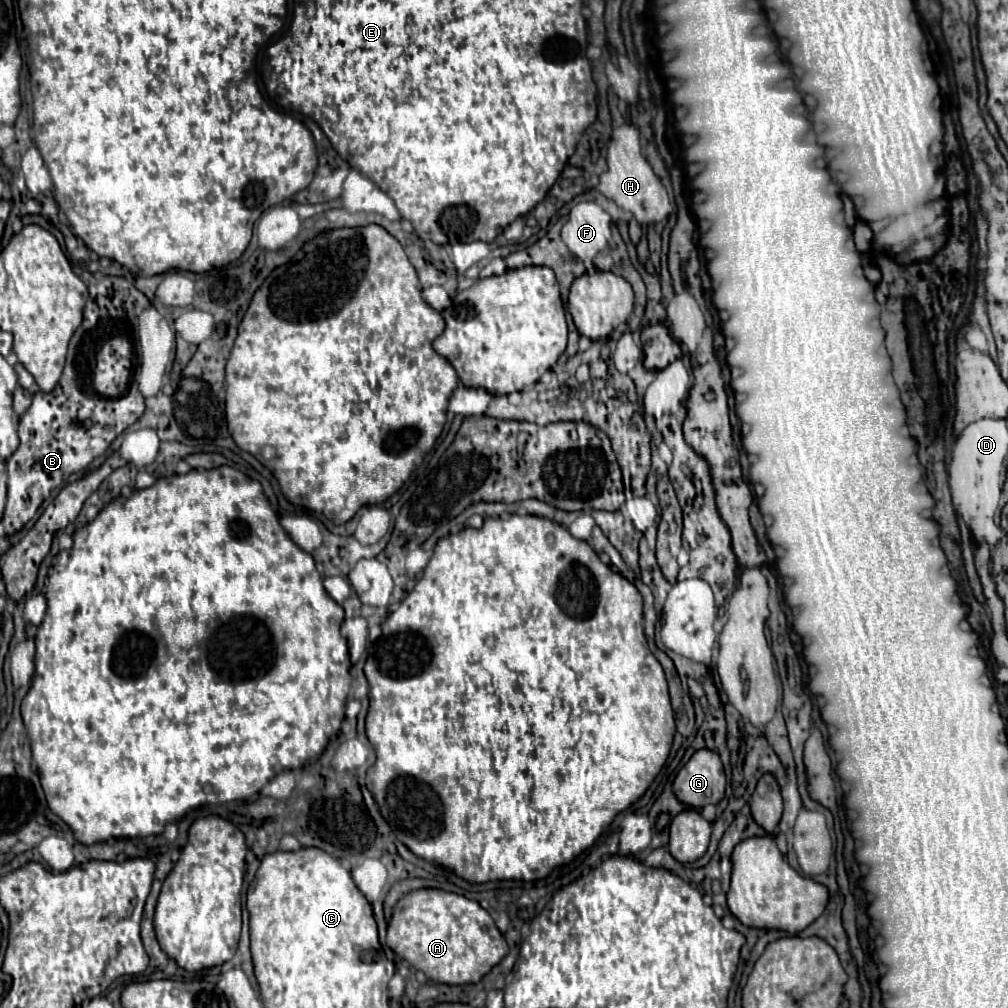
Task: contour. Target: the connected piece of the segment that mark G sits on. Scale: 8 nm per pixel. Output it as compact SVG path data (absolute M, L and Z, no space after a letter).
M708 748L694 752L688 764L678 772L672 790L680 802L692 808L718 804L726 790L726 776L720 756Z

